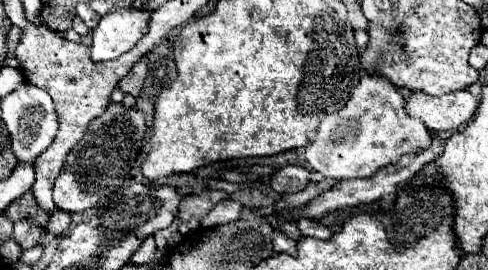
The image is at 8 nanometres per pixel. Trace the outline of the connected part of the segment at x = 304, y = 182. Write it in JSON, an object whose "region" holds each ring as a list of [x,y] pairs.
{"region":[[[282,166],[272,178],[270,178],[270,186],[280,192],[280,194],[294,194],[300,192],[308,186],[310,182],[310,172],[302,166]]]}

